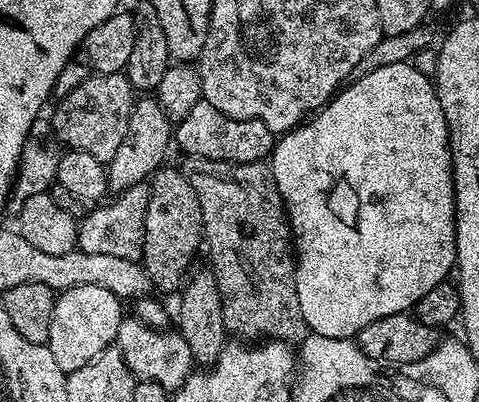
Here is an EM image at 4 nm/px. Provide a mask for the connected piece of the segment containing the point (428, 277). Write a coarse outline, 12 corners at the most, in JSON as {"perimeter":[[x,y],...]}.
{"perimeter":[[414,63],[339,88],[268,164],[310,333],[413,310],[458,260]]}

